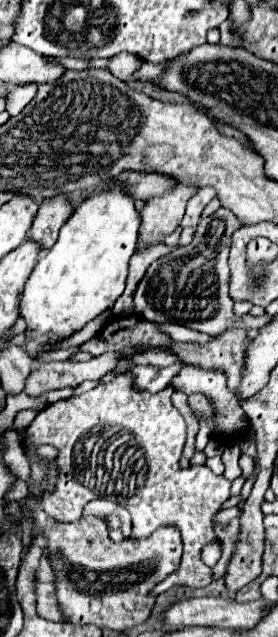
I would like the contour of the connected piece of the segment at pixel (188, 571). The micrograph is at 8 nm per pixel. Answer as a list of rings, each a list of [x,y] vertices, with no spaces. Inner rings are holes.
[[[120,374],[112,382],[98,384],[90,392],[84,392],[80,396],[70,396],[66,400],[58,400],[58,402],[46,406],[42,412],[38,412],[34,422],[26,428],[26,438],[28,438],[26,456],[28,456],[30,468],[32,468],[30,480],[42,492],[40,496],[34,496],[32,492],[28,492],[28,498],[24,500],[24,506],[22,506],[26,512],[46,512],[48,516],[52,516],[60,522],[76,522],[82,516],[82,508],[90,500],[108,498],[108,500],[124,506],[130,512],[130,516],[132,516],[130,538],[144,538],[160,526],[174,526],[180,530],[182,542],[184,542],[182,562],[176,572],[168,574],[162,582],[158,582],[150,590],[152,596],[158,596],[176,584],[186,584],[190,588],[204,588],[212,582],[212,570],[200,560],[200,552],[204,546],[208,546],[212,542],[220,544],[220,540],[214,532],[214,526],[212,526],[212,518],[220,510],[222,502],[230,498],[230,482],[224,476],[216,476],[208,466],[190,466],[190,468],[178,466],[182,446],[186,440],[186,424],[184,424],[182,414],[170,402],[172,392],[174,392],[174,388],[170,388],[170,386],[154,396],[138,392],[132,388],[132,378],[128,374]],[[80,440],[86,440],[86,446],[82,444],[82,450],[78,444]],[[42,444],[52,444],[58,448],[58,456],[56,456],[58,476],[56,476],[56,484],[54,484],[52,492],[46,490],[48,466],[44,462],[40,462],[36,456],[36,448]],[[116,448],[118,448],[118,480],[98,478],[100,466],[104,466],[104,464],[100,464],[100,462],[104,462],[104,454],[110,450],[116,450]]]

